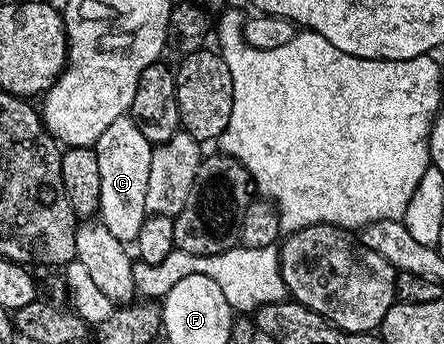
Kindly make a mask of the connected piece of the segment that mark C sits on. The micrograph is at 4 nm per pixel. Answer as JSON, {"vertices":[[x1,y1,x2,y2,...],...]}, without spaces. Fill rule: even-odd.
{"vertices":[[122,117,111,121,95,145,99,157,99,222,105,226,111,237,120,243,132,244,137,238,143,221,147,218,145,198,147,197,147,172,151,170,151,153,154,144,138,142,137,127,132,118]]}

